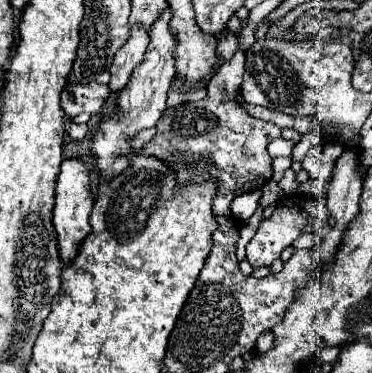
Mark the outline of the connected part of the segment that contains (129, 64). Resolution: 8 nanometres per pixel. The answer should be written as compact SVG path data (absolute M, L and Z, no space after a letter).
M136 24L130 30L130 38L116 52L116 56L114 56L114 60L108 68L110 74L112 74L112 80L110 80L110 90L112 92L118 92L128 84L132 70L138 66L138 62L142 60L146 48L148 48L148 42L150 42L150 36L148 36L146 28Z

